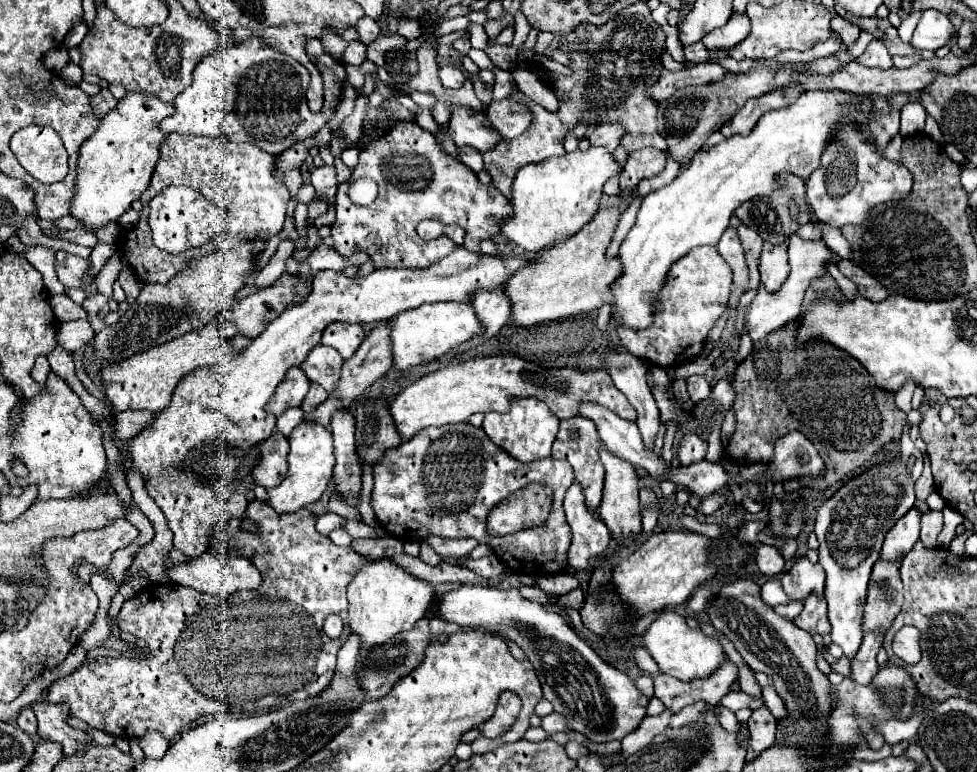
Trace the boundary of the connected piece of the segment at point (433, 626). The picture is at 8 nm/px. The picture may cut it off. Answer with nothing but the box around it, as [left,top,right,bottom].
[430,619,460,641]

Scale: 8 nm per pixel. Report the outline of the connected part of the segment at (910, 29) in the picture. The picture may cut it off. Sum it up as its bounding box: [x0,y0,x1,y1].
[897,11,922,41]

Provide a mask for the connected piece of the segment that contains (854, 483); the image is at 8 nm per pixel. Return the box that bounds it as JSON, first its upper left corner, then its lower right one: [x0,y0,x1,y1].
[816,457,916,657]

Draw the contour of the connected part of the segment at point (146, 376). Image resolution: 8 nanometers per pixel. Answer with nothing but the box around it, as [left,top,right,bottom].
[102,321,240,413]

